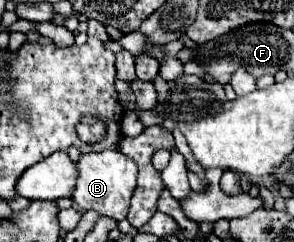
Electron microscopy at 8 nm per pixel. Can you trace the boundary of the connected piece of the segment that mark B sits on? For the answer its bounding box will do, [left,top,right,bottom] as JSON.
[71,150,137,220]

